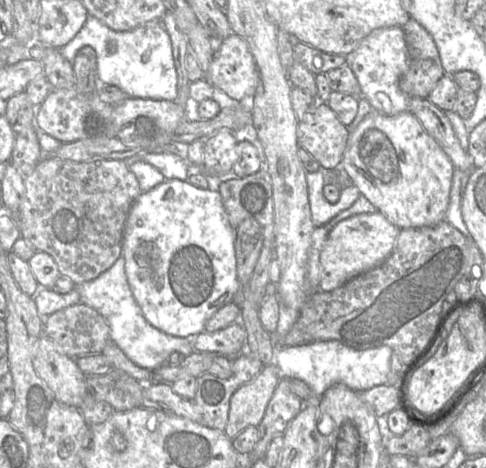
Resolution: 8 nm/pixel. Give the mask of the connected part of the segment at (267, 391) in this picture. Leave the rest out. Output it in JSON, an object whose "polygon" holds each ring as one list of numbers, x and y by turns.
{"polygon":[[271,363,233,394,224,431,227,437,235,438,248,426,258,427,281,378,277,366]]}

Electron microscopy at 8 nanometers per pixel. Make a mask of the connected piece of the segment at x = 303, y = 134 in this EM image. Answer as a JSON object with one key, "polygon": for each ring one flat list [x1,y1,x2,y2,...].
{"polygon":[[317,103,298,122,298,147,305,149,322,170,338,169,348,138,348,128,327,103]]}

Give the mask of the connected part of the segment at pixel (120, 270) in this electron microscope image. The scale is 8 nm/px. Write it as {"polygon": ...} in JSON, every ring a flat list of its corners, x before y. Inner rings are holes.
{"polygon":[[122,254,98,277,78,284,75,288,80,295,80,302,96,310,106,320,110,328,111,341,137,366,154,371,166,365,173,352,179,352,185,357,194,352,189,338,166,334,146,321,129,287]]}

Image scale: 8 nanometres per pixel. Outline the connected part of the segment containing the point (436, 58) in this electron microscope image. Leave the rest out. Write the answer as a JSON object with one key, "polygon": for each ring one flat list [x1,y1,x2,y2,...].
{"polygon":[[410,18,402,27,408,51,408,68,399,80,400,89,410,97,428,98,445,75,436,44,428,31]]}

